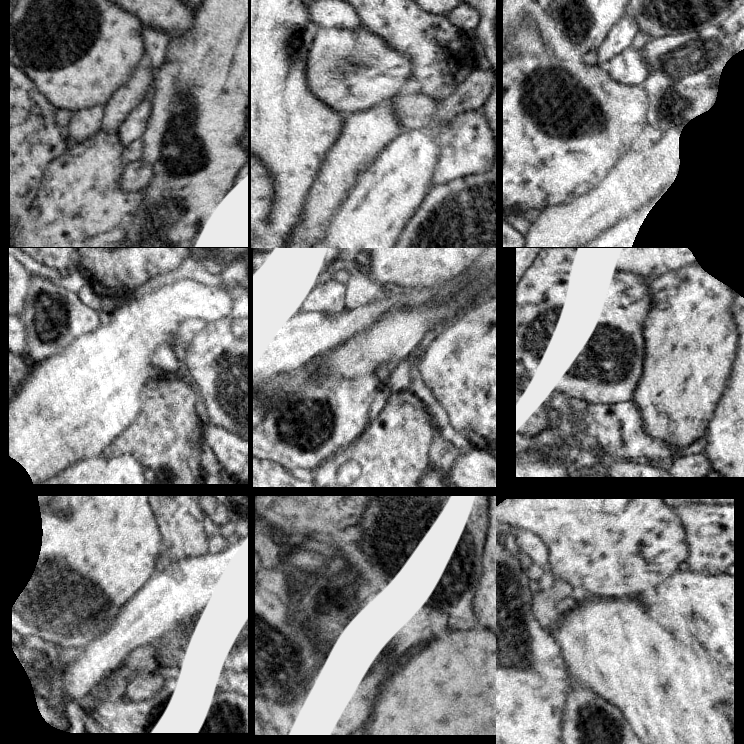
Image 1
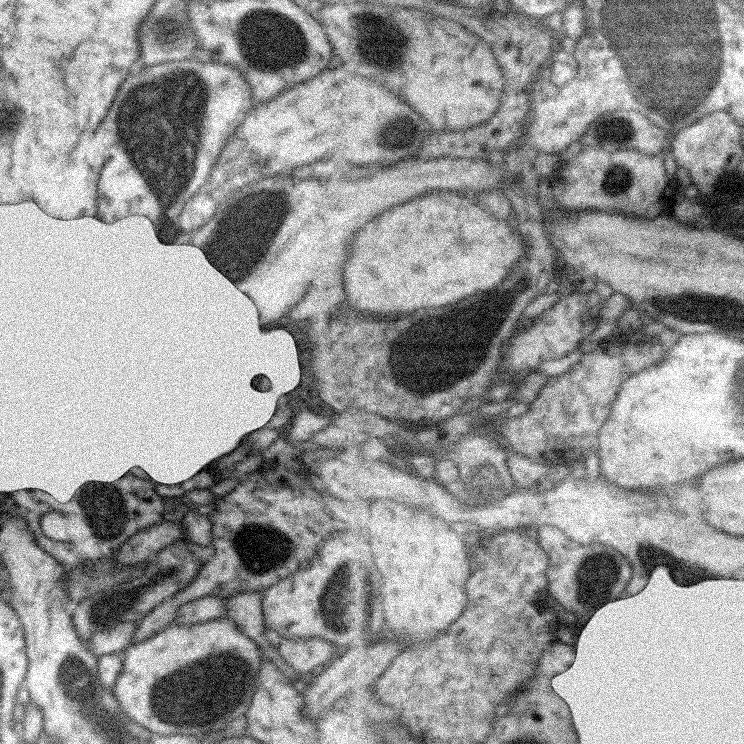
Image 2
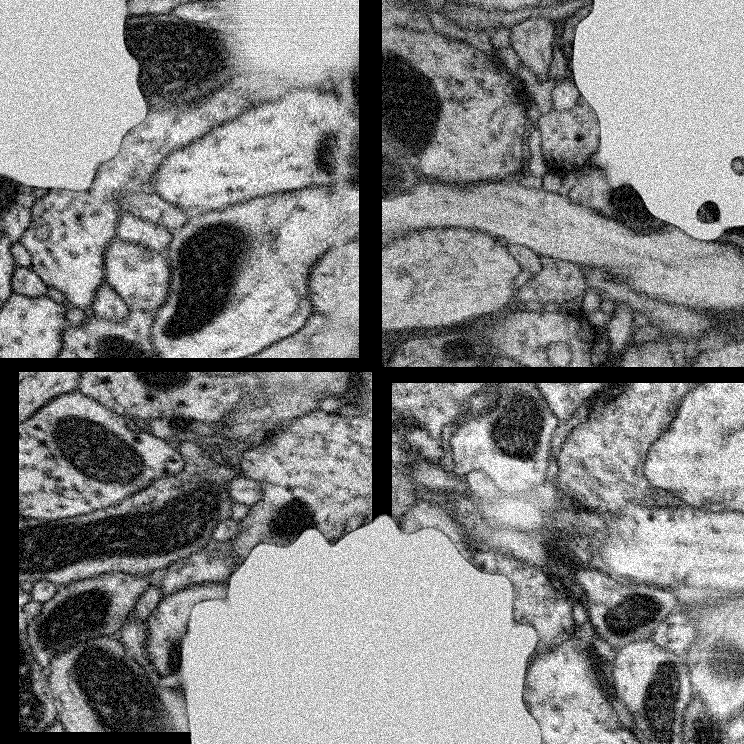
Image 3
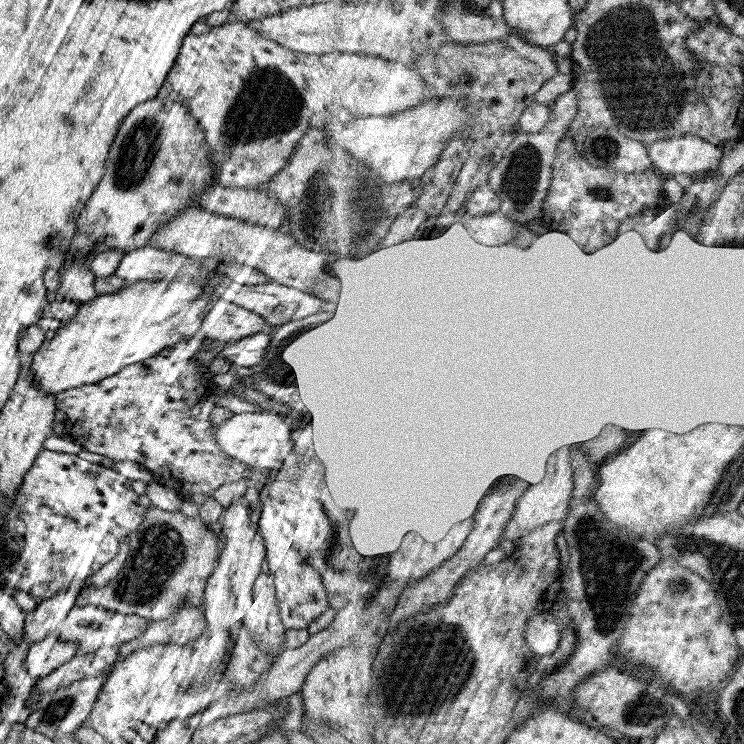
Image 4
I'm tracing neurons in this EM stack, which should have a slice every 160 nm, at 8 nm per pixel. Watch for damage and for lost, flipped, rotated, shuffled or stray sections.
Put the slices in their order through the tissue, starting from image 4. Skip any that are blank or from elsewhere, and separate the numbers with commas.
4, 2, 3, 1

